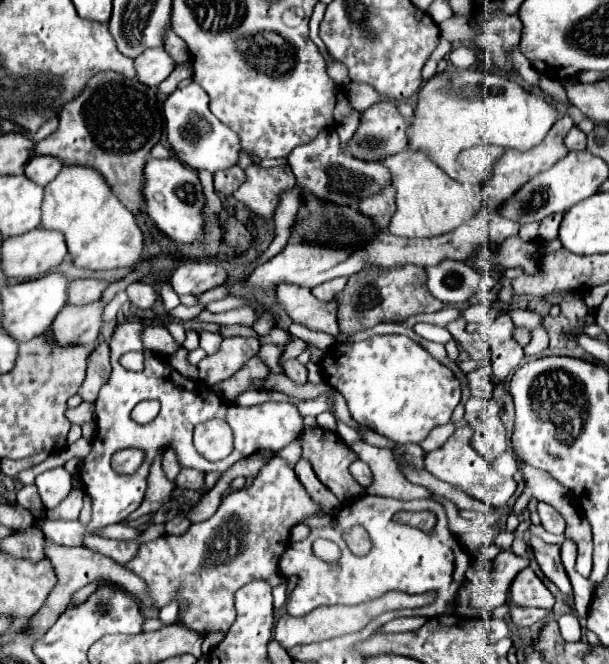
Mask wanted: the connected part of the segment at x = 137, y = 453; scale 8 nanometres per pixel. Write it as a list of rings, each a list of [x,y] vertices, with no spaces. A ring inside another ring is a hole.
[[[123,449],[112,456],[112,468],[119,474],[132,474],[138,469],[142,460],[144,460],[144,454],[140,450]]]

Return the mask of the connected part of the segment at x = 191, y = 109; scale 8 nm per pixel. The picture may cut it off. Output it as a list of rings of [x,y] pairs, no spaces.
[[[188,84],[186,88],[174,90],[164,102],[164,118],[168,142],[174,154],[190,168],[204,168],[214,174],[238,162],[240,154],[238,136],[208,110],[208,94],[198,84]]]

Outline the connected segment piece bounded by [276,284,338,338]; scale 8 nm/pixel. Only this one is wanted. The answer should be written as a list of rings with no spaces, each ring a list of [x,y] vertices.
[[[280,284],[276,290],[276,304],[286,310],[292,322],[304,324],[310,330],[318,330],[330,336],[338,336],[336,322],[336,302],[318,302],[308,288],[300,288],[294,284]]]

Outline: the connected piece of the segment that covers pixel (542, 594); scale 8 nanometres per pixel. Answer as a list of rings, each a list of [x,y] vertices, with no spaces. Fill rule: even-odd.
[[[526,568],[516,576],[516,580],[510,586],[512,592],[512,602],[516,606],[534,606],[534,608],[546,608],[552,610],[554,606],[554,596],[550,590],[542,584],[542,580],[532,572],[532,568]]]

